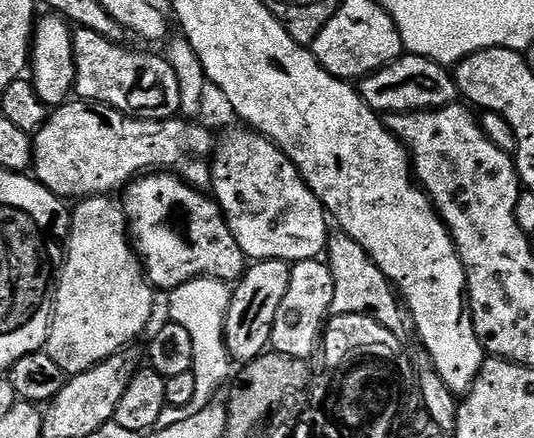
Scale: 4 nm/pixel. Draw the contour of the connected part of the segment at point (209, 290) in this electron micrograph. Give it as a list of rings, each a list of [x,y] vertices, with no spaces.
[[[204,277],[191,279],[185,285],[170,292],[167,311],[170,322],[185,325],[187,332],[193,336],[193,365],[191,372],[197,377],[197,390],[193,393],[193,401],[189,401],[186,414],[201,413],[216,398],[219,386],[226,384],[232,378],[233,358],[227,351],[225,333],[225,317],[231,304],[232,288],[222,279]]]

